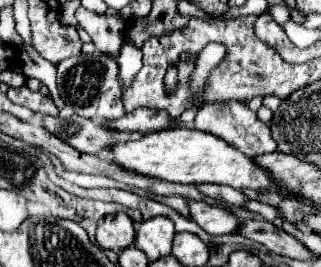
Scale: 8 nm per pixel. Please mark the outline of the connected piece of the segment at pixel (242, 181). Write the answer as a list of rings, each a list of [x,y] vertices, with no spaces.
[[[167,128],[159,132],[149,132],[137,142],[127,142],[127,144],[115,144],[111,148],[113,160],[133,172],[169,180],[169,182],[179,182],[179,184],[197,184],[197,182],[211,182],[211,184],[225,184],[237,190],[269,190],[275,188],[273,176],[265,172],[253,158],[237,152],[231,148],[231,144],[225,144],[225,140],[213,136],[211,132],[201,132],[197,128]]]

